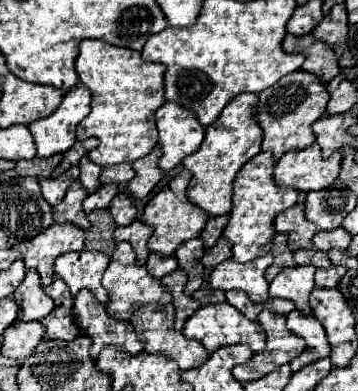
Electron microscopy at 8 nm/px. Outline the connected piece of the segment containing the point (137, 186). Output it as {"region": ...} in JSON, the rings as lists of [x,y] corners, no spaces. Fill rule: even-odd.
{"region":[[[155,146],[147,156],[133,162],[135,178],[129,182],[129,194],[133,198],[145,198],[157,186],[157,182],[165,176],[163,170],[159,168],[161,154],[163,154],[161,148]]]}

